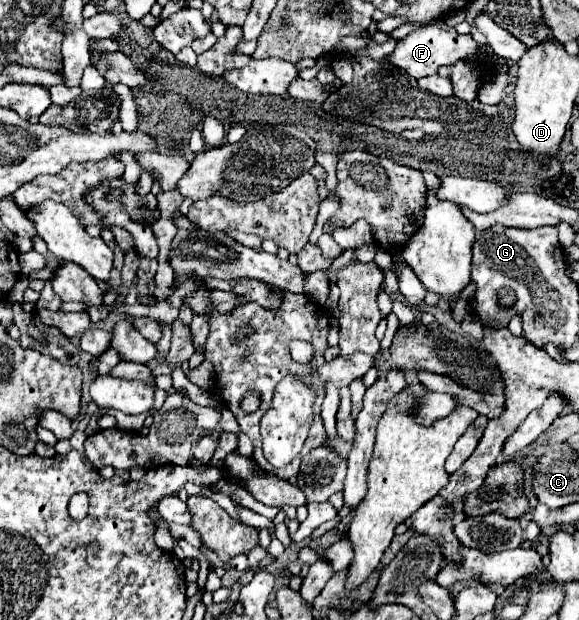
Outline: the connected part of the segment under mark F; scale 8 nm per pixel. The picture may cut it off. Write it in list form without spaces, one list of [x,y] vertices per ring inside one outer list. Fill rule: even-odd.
[[[436,21],[428,27],[408,33],[404,39],[400,39],[386,61],[396,65],[398,69],[404,69],[408,75],[420,79],[424,75],[434,75],[438,71],[438,67],[442,67],[442,65],[454,65],[458,59],[480,57],[480,55],[482,55],[482,49],[480,49],[480,45],[476,45],[472,35],[458,35],[456,29],[448,27],[442,21]]]

